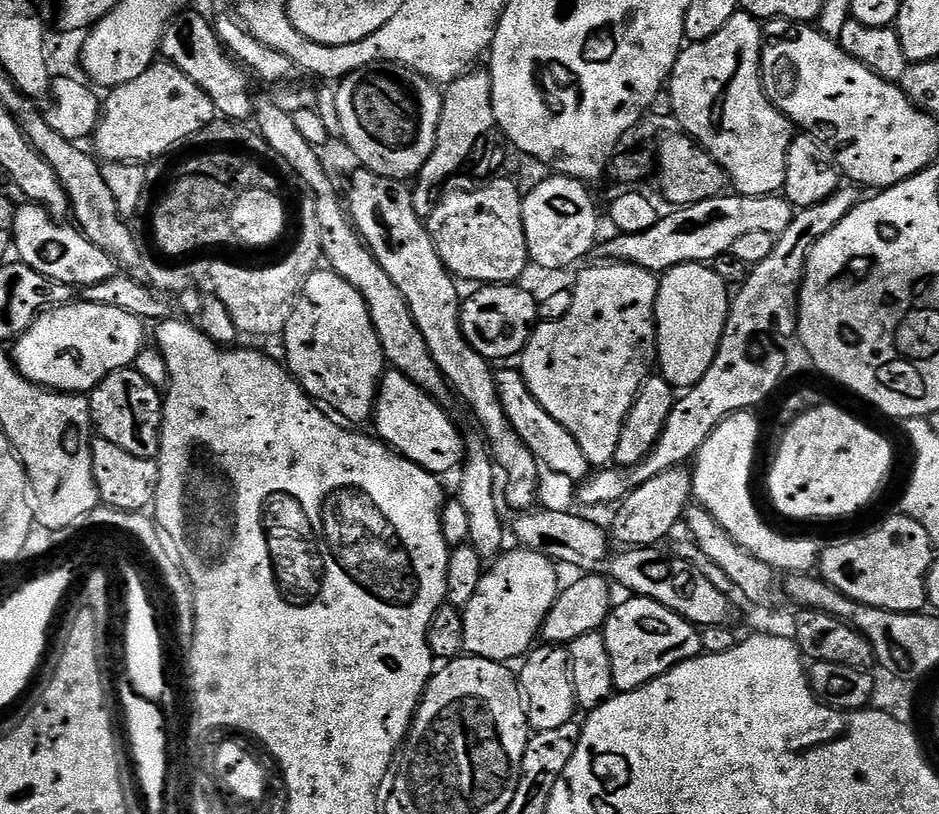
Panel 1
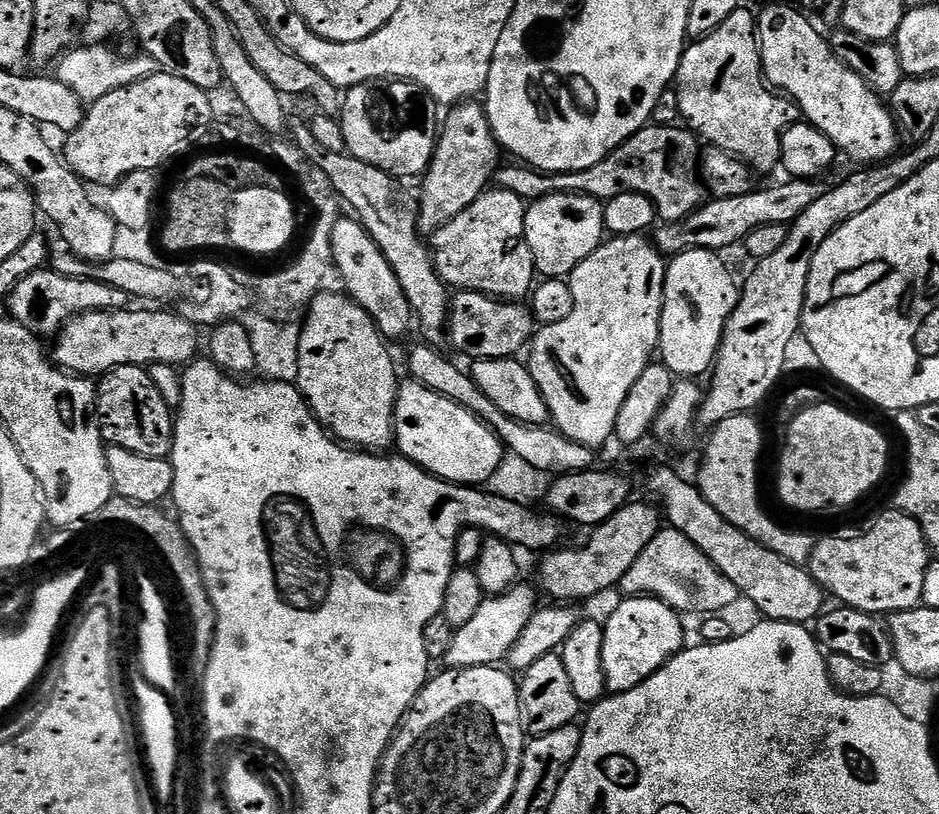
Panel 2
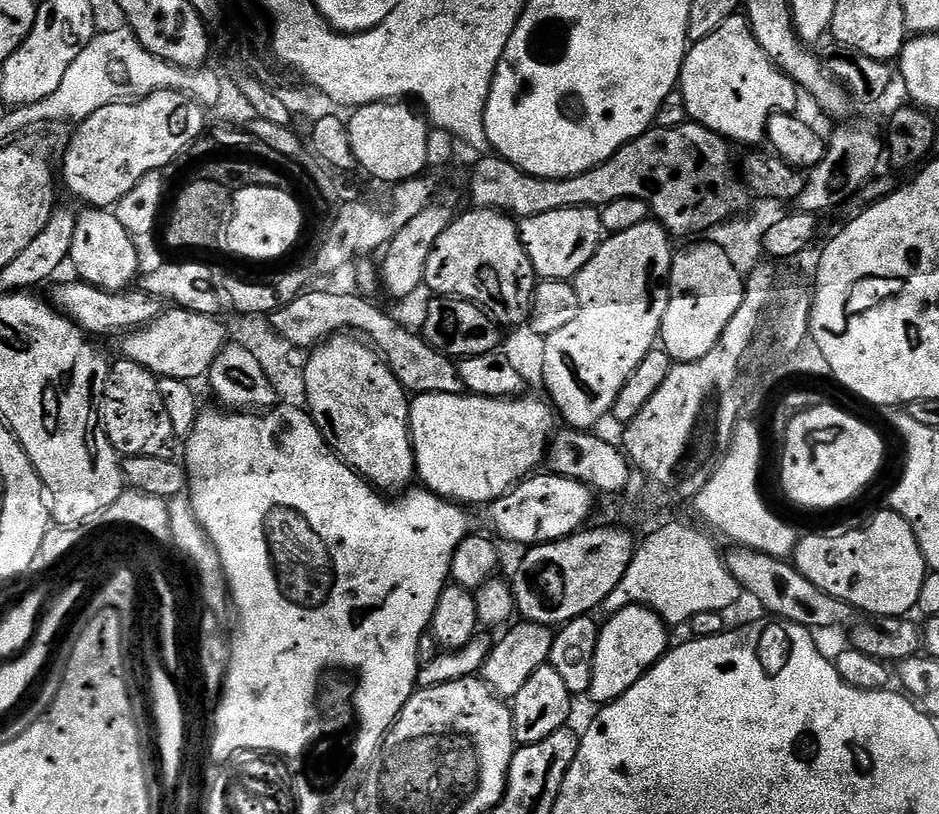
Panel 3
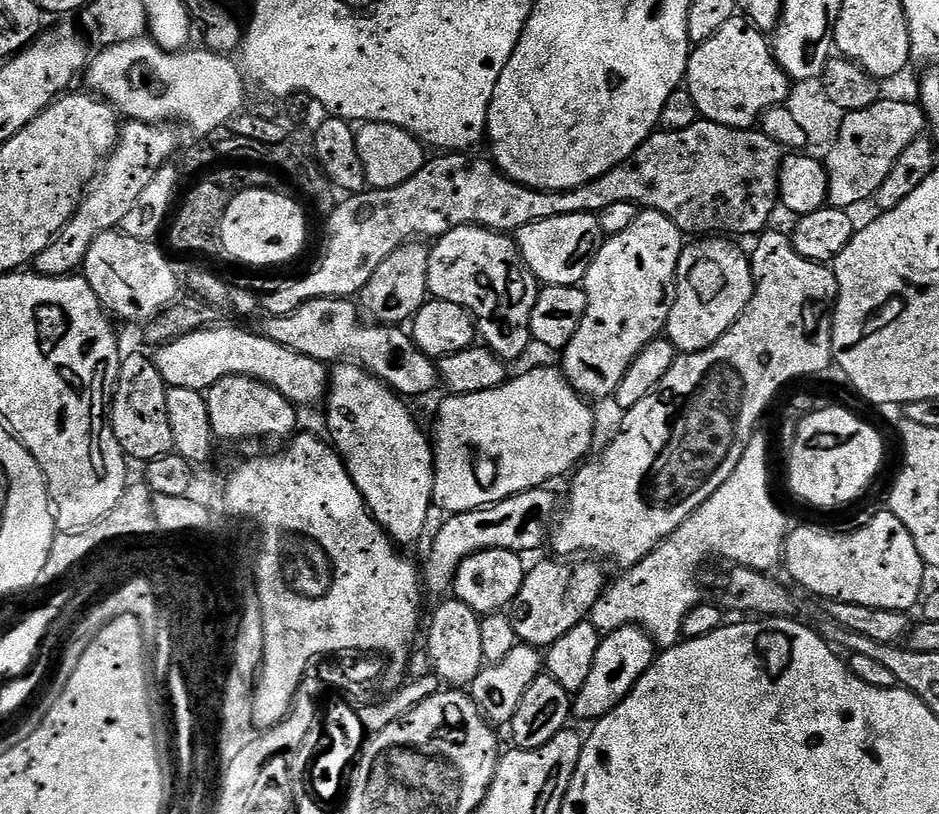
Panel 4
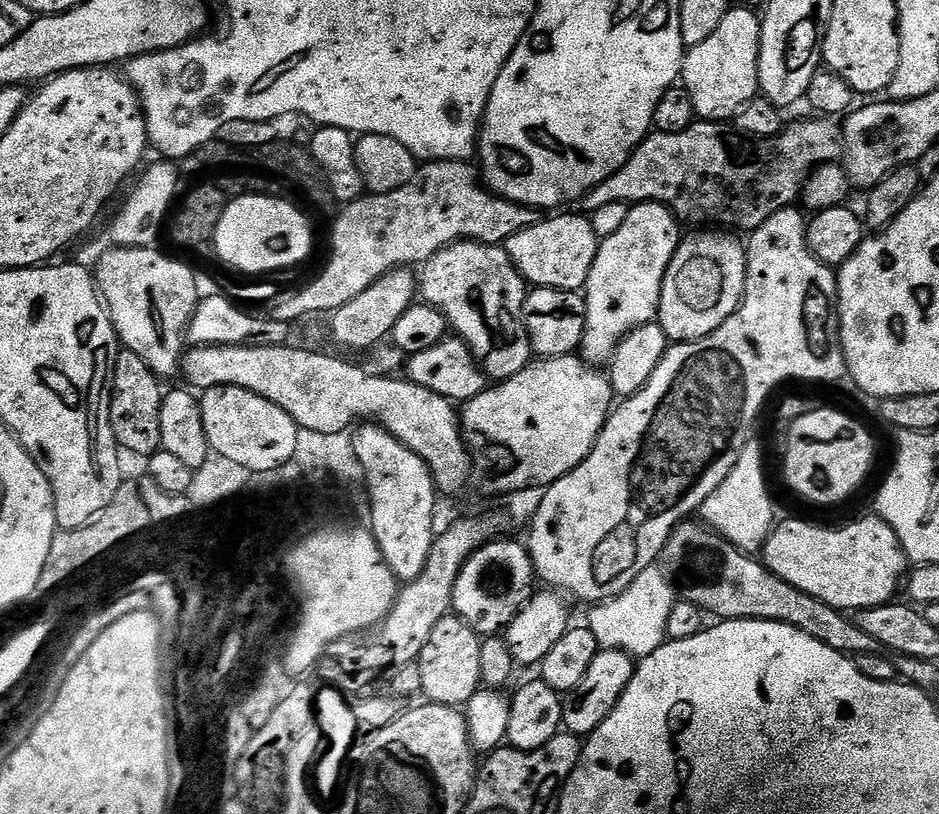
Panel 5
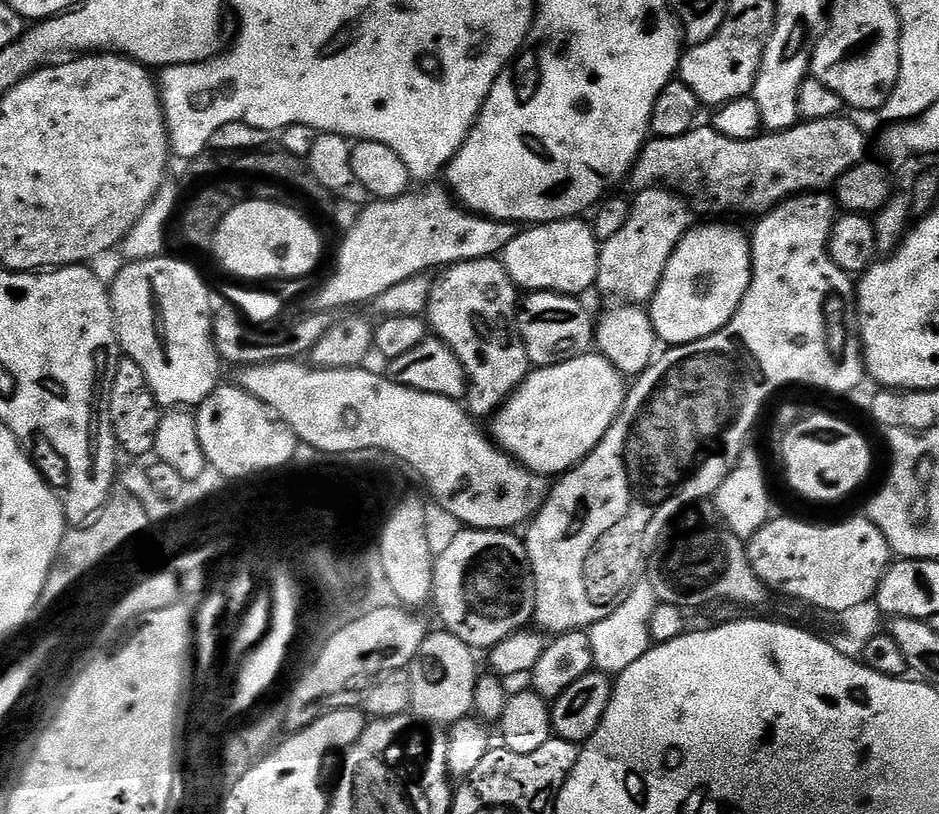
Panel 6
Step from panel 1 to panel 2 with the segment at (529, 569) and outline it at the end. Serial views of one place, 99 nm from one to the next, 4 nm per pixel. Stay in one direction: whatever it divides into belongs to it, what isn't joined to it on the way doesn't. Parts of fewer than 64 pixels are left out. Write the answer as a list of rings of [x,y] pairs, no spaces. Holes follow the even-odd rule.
[[[517,586],[509,592],[503,592],[501,596],[488,596],[478,606],[478,614],[474,614],[474,618],[470,618],[466,626],[453,631],[450,650],[446,650],[443,663],[449,669],[473,668],[475,664],[499,665],[507,657],[514,642],[518,642],[522,630],[526,630],[526,622],[530,622],[530,618],[536,613],[537,593],[533,592]]]

